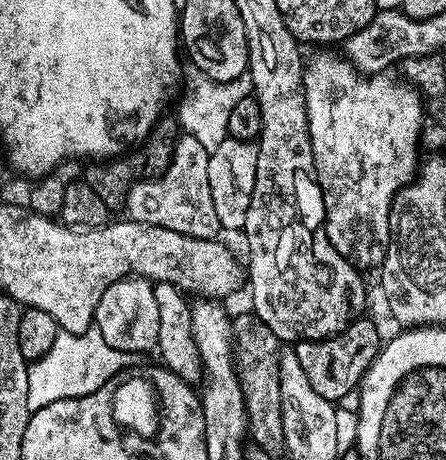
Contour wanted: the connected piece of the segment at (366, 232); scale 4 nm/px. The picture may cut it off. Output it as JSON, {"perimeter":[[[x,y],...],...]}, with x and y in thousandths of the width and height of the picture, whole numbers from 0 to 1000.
{"perimeter":[[[722,109],[704,133],[693,133],[691,146],[679,154],[682,187],[686,189],[686,237],[691,239],[691,283],[695,285],[695,307],[700,309],[700,335],[704,337],[704,367],[713,380],[713,402],[722,407],[722,428],[726,430],[726,457],[731,459],[731,507],[744,526],[744,535],[778,565],[791,570],[805,585],[845,585],[865,557],[865,539],[874,533],[879,511],[879,454],[888,443],[888,428],[922,391],[928,389],[939,363],[937,326],[942,328],[942,298],[951,287],[946,270],[946,235],[951,220],[944,200],[917,180],[899,178],[890,183],[883,174],[872,174],[872,163],[818,163],[807,157],[765,120],[747,122],[740,109]]]}

